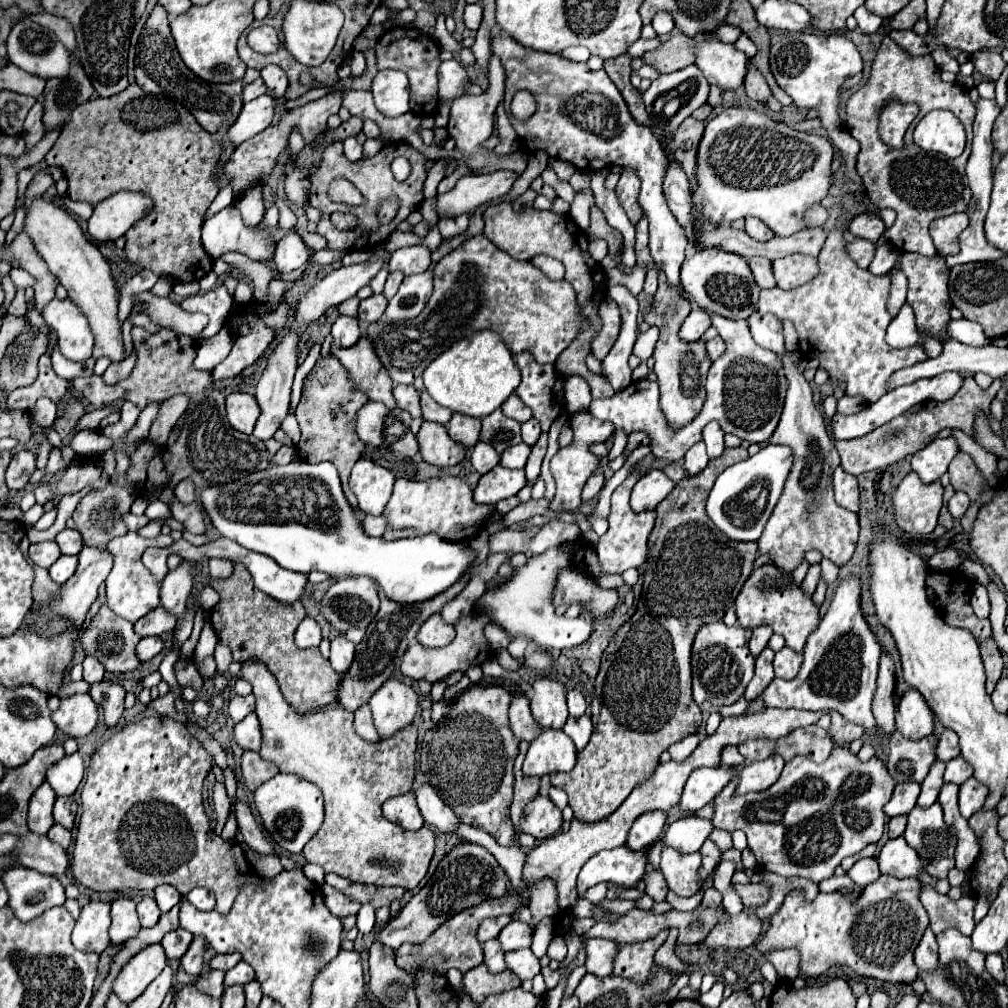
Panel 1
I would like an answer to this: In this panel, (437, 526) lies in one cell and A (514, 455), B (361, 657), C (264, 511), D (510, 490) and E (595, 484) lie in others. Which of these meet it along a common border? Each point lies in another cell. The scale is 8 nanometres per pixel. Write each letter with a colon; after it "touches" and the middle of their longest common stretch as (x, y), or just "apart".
A: apart
B: touches (474, 535)
C: touches (441, 537)
D: touches (479, 503)
E: apart

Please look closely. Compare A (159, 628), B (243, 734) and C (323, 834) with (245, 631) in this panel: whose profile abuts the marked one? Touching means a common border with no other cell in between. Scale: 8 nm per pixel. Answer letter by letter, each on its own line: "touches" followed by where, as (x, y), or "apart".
A: apart
B: apart
C: touches (281, 690)

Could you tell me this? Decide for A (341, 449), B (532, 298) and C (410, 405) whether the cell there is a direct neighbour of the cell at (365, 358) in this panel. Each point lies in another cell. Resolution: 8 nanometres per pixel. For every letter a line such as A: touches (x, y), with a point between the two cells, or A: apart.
A: touches (349, 375)
B: touches (379, 357)
C: touches (393, 396)

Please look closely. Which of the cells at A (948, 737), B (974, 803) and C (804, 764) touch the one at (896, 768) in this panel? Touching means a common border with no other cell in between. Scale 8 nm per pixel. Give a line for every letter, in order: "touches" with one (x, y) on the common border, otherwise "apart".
A: touches (935, 748)
B: apart
C: touches (889, 773)

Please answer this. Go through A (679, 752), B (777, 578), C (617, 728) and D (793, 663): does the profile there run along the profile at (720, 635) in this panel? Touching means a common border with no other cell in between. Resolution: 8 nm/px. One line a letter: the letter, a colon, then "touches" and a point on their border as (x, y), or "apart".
A: apart
B: touches (743, 626)
C: touches (691, 658)
D: apart

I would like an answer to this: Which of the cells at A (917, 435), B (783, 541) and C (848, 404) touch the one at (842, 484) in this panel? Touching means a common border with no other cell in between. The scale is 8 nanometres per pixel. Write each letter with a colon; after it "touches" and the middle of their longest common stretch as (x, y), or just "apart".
A: touches (847, 472)
B: touches (834, 493)
C: apart

